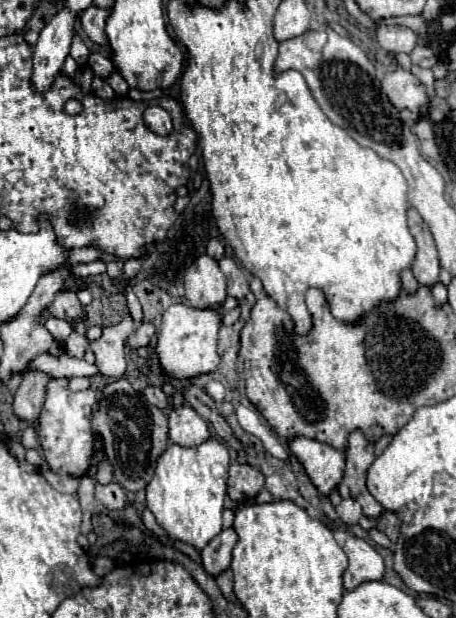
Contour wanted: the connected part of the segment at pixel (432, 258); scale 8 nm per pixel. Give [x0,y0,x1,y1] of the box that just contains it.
[408,207,440,287]

